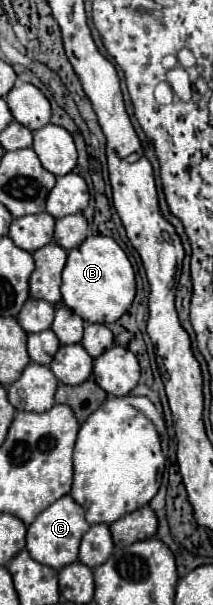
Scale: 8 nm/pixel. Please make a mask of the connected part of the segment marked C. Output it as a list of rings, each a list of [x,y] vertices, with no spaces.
[[[63,496],[57,502],[53,502],[47,510],[43,510],[27,528],[27,552],[37,562],[61,570],[79,558],[79,542],[87,530],[89,524],[85,522],[85,512],[81,510],[81,506],[77,506],[71,496]]]

